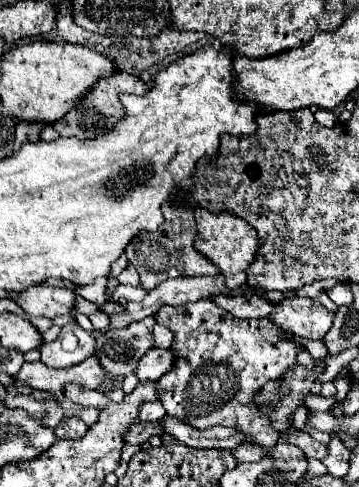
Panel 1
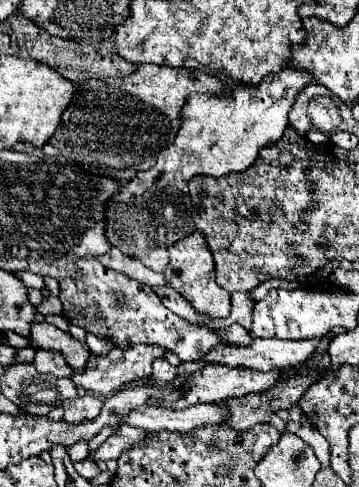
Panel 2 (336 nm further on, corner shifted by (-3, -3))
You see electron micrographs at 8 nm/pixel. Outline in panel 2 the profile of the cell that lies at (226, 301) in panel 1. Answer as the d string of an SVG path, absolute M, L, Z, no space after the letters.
M110 247L104 255L98 255L96 257L104 267L110 267L114 271L120 271L120 273L126 273L142 283L146 283L148 287L154 287L154 285L168 285L164 275L162 273L154 273L150 269L146 269L140 261L124 255L118 247Z

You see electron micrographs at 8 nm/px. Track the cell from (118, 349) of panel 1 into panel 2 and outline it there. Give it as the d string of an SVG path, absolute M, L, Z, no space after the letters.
M158 359L158 363L154 363L152 377L168 383L168 381L174 381L178 377L178 369L174 369L166 359Z

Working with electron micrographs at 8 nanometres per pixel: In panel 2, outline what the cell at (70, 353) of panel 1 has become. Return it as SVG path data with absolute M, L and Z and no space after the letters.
M38 349L36 357L34 357L34 367L40 373L52 373L56 377L70 377L70 375L74 375L70 365L64 361L64 357L58 351Z

